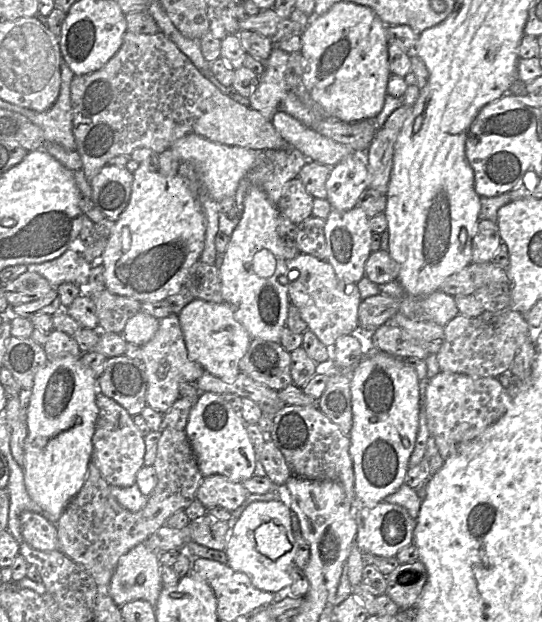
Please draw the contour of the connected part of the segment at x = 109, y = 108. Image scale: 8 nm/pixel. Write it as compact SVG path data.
M126 32L117 53L99 70L76 76L70 85L72 131L82 170L90 182L108 160L147 147L160 154L181 137L194 133L228 146L254 150L290 150L292 147L260 112L233 100L207 79L163 33Z

